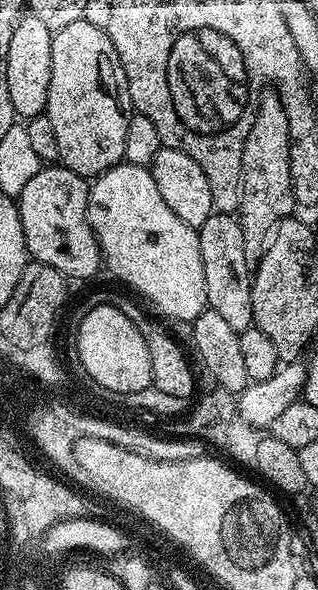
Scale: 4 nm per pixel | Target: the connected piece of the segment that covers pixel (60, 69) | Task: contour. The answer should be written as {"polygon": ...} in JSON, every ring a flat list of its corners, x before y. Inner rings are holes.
{"polygon":[[81,19,68,22,52,35,52,78,48,86,48,102,44,115,52,122,56,133,58,160,61,167,76,174,93,178,121,164,124,160,124,138,128,135,128,122,132,115,132,105,128,94,128,82,124,66,112,46,112,38,104,28,92,26,92,22]]}

